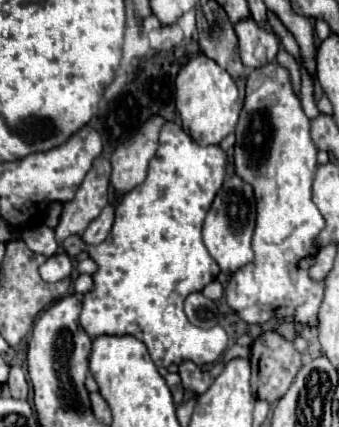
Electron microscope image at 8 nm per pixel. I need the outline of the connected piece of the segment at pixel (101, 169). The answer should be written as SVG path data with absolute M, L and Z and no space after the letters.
M98 156L86 174L84 182L76 190L74 200L62 208L60 222L56 226L56 240L62 244L72 234L84 234L88 224L100 214L110 198L110 162Z

